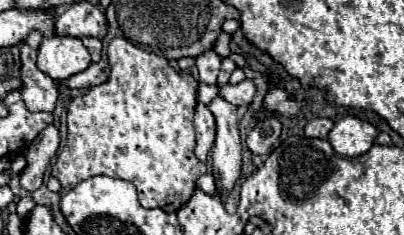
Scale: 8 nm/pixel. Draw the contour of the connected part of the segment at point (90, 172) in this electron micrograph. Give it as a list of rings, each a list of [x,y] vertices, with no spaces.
[[[123,37],[111,39],[107,53],[111,67],[109,79],[91,87],[85,95],[75,97],[67,109],[67,143],[51,167],[53,177],[61,181],[65,191],[95,175],[133,181],[139,191],[141,205],[147,209],[159,207],[163,211],[177,211],[193,195],[197,177],[207,171],[207,165],[201,163],[193,153],[193,109],[197,105],[197,81],[193,75],[177,73],[165,57],[147,53]]]

